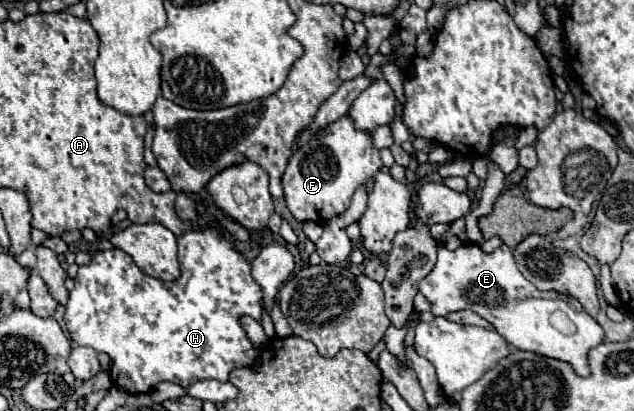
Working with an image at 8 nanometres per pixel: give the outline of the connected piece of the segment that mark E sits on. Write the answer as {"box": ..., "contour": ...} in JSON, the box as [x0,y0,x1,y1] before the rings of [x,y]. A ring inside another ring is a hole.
{"box":[419,244,605,376],"contour":[[[463,244],[457,250],[439,246],[437,264],[431,274],[419,282],[419,292],[431,302],[431,312],[435,316],[447,316],[449,312],[469,308],[485,318],[509,346],[563,360],[571,364],[579,376],[589,374],[587,352],[605,340],[603,328],[583,310],[579,300],[557,292],[539,292],[529,280],[525,280],[505,244],[491,254],[483,252],[477,244]],[[557,312],[567,316],[567,326],[551,324],[551,318]]]}

